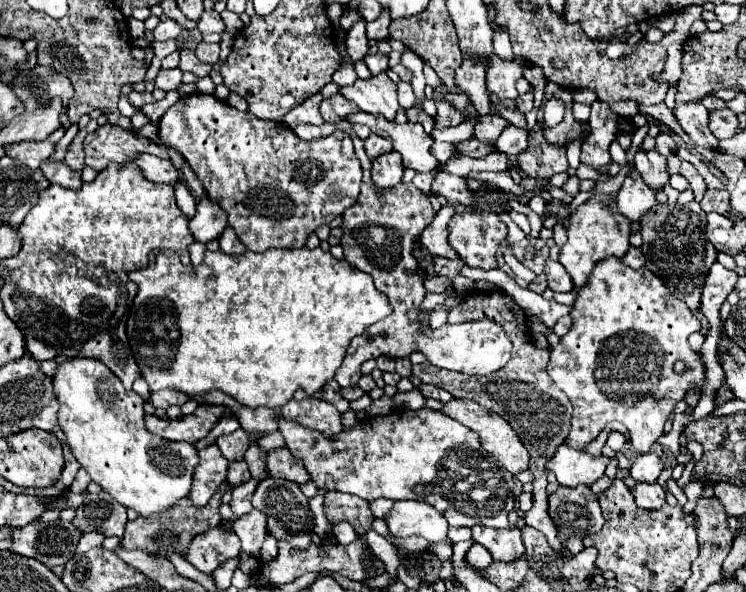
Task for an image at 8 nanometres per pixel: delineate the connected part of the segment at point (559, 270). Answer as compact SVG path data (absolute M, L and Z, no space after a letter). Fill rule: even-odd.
M546 260L544 264L544 274L548 278L548 288L554 292L572 292L572 278L568 276L568 272L562 268L560 262L554 260Z

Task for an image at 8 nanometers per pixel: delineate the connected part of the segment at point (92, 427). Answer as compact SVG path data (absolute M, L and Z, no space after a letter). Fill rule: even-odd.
M74 358L58 366L54 376L54 392L60 402L58 422L68 438L70 450L90 478L102 486L104 492L114 496L122 506L134 508L140 516L160 514L178 500L186 498L192 488L194 468L198 464L198 452L194 444L172 442L146 430L144 426L144 400L130 398L120 380L100 362L92 358Z

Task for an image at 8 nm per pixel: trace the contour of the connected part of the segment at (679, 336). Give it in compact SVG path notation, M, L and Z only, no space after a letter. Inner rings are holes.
M608 258L596 264L588 284L576 294L572 310L572 330L550 350L548 374L554 384L570 398L574 406L570 434L564 440L570 448L584 450L586 444L614 420L622 422L630 430L630 440L638 452L648 452L652 444L662 436L662 428L674 410L676 402L684 400L690 390L704 390L706 366L698 352L688 346L688 336L700 330L700 320L692 310L668 292L666 284L658 280L648 268L632 270L618 258ZM676 360L684 360L688 372L678 376L672 366Z

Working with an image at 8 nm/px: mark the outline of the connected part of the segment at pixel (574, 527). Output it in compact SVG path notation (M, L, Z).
M558 486L558 490L548 498L548 514L562 538L576 536L582 540L604 526L598 496L588 486Z

